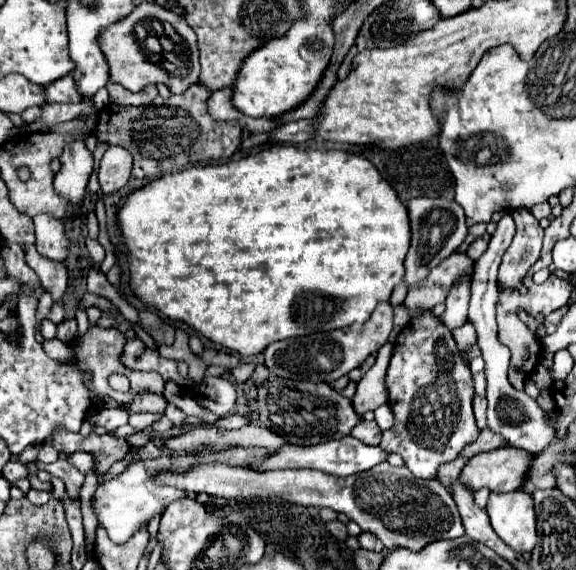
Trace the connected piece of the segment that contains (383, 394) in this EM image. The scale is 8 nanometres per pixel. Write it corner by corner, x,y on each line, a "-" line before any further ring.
386,343
376,357
376,363
368,373
364,373
362,381
358,383
358,391
354,395
354,409
358,415
366,411
374,411
376,407
388,403
388,389
386,389
386,369
392,357
392,343

